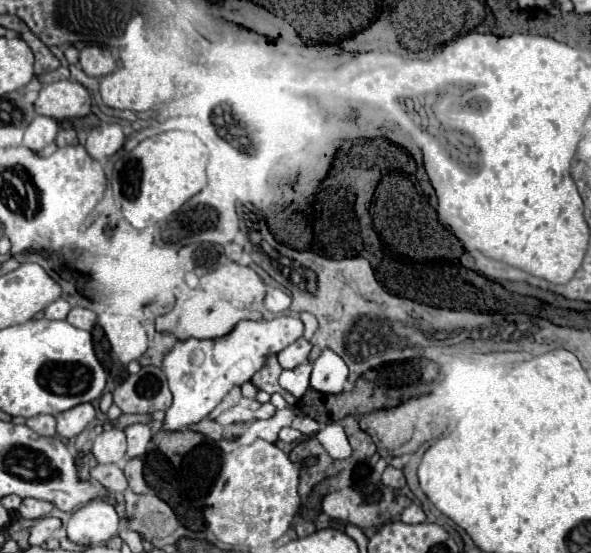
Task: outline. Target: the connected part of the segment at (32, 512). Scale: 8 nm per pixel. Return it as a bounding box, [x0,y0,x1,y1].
[19,498,53,520]

